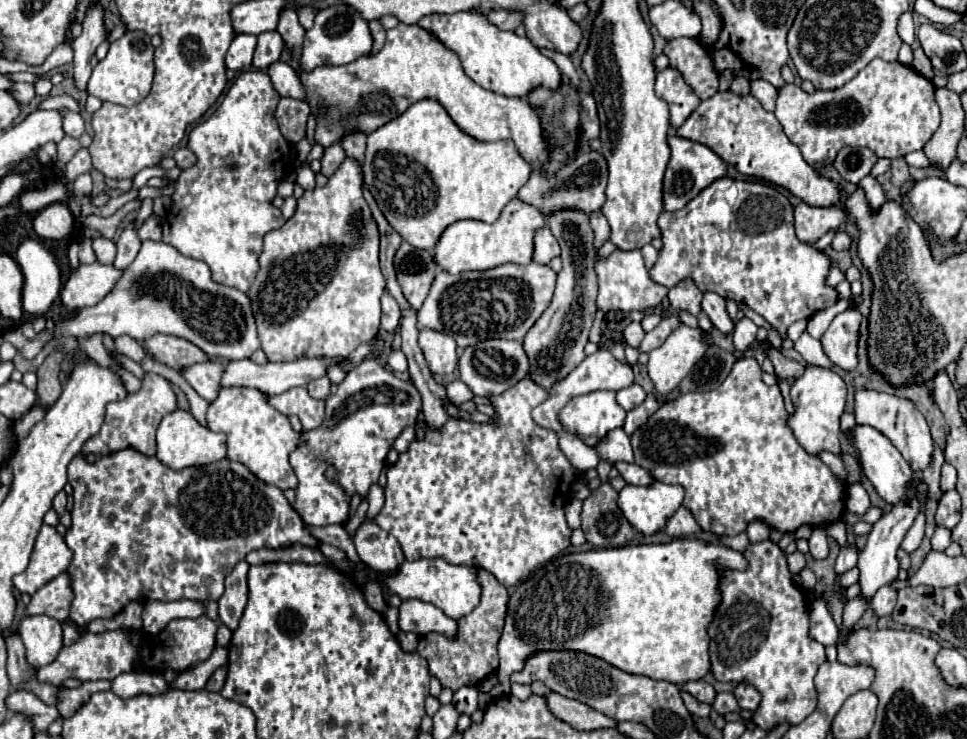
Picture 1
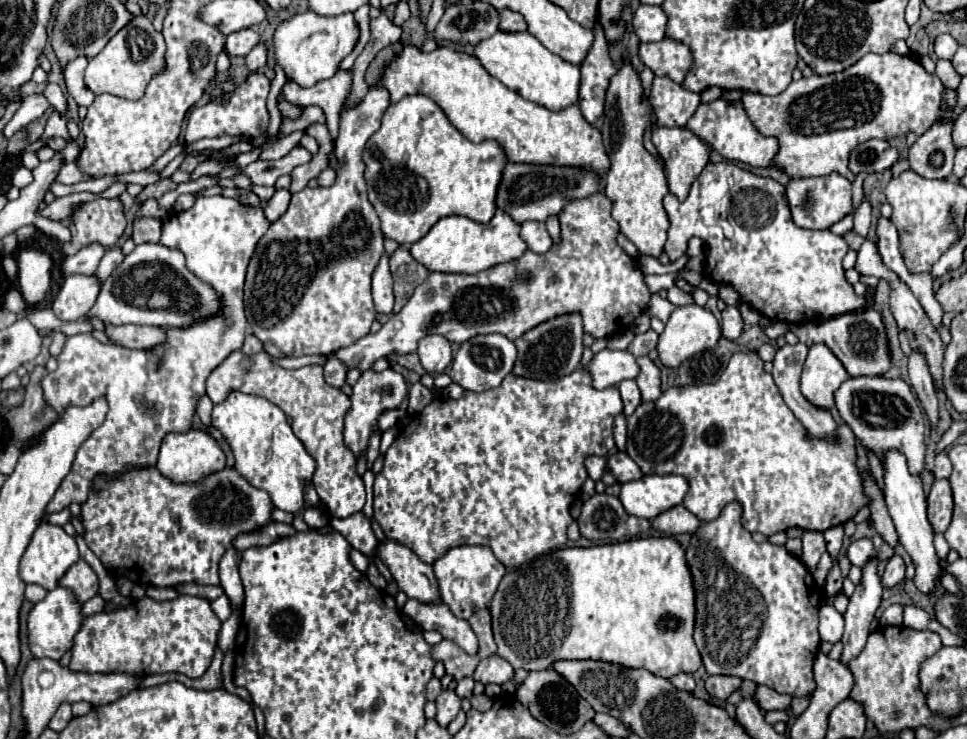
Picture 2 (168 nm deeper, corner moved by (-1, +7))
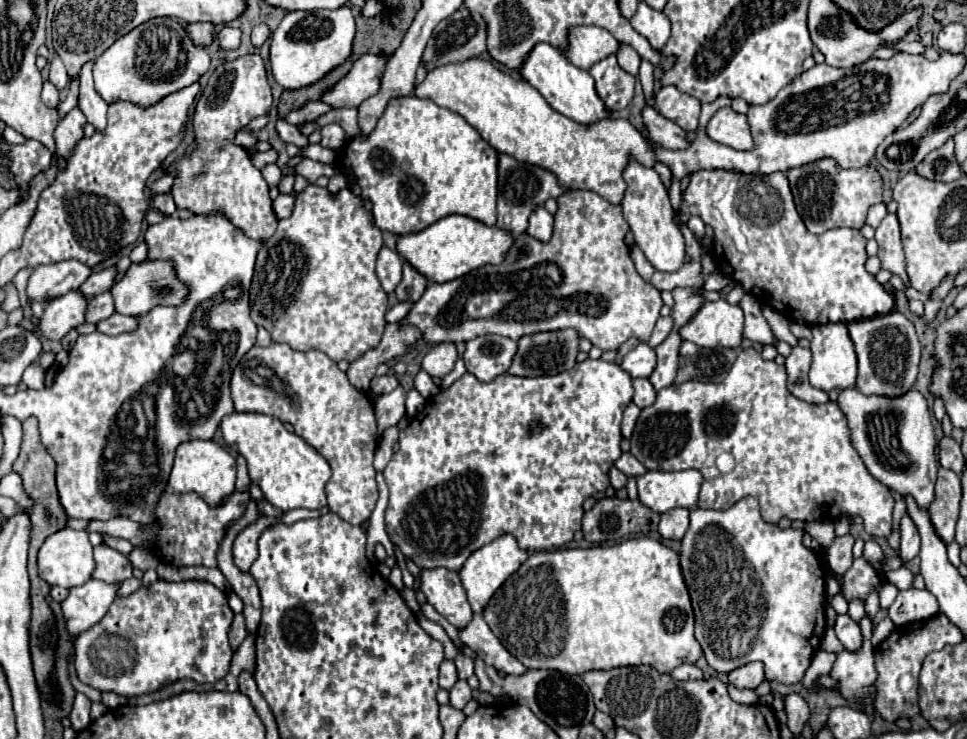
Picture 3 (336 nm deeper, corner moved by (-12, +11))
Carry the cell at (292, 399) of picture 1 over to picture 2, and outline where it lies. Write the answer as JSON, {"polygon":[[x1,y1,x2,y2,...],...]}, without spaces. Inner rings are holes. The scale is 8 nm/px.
{"polygon":[[242,350,232,352,206,380,206,394,214,404,226,400,230,392,258,394,276,404,288,418,292,432,302,440,310,456,316,458,318,470,314,472,312,484,320,502,328,508,334,518,348,518,360,512,366,502,366,490,360,474,356,472,356,456,344,444,344,416,350,412,350,398,334,386,324,382,322,366,302,366,298,370,284,370,272,362,266,352,252,356,252,376,250,376,250,356]]}

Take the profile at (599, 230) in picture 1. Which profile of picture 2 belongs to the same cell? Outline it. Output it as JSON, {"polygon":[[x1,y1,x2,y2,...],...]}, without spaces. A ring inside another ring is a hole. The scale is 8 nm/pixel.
{"polygon":[[596,192,596,194,588,196,588,198,572,200,570,204,566,204,566,206,562,208,562,212,558,214,558,220,560,220,560,246,554,246,554,248,548,250,546,254,536,254,536,252,526,250,520,258,516,258,516,260,512,260,512,262,496,264,496,266,492,266,492,268,488,268,488,270,482,270,482,272,478,272,478,274,472,274,472,276,470,276,470,274,430,272,428,278,414,290,414,294,412,294,412,298,408,300,408,304,406,304,398,314,392,314,390,320,388,320,376,334,368,334,368,336,356,340,352,346,346,346,346,348,338,350,336,354,330,354,330,356,338,356,344,364,348,364,348,368,358,368,358,370,364,372,364,370,372,368,372,364,374,364,378,358,416,352,418,342,420,342,424,336,428,336,428,334,440,334,440,336,444,336,448,342,456,342,456,344,462,344,462,342,466,342,466,340,470,340,470,338,474,338,474,336,478,336,478,334,494,334,494,332,506,336,508,340,516,340,518,336,522,336,522,334,528,332,530,328,534,328,534,326,538,326,538,324,542,324,542,322,548,322,548,320,552,320,552,318,564,316,564,314,580,314,580,316,582,316,582,324,584,324,584,332,590,334,594,340,598,340,598,338,608,338,608,336,618,334,618,332,626,332,626,330,628,330,628,324,632,326,634,320,644,312,644,308,646,308,646,304,648,304,648,298,650,298,650,290,648,290,648,286,644,284,644,274,642,274,642,270,638,268,636,260,630,258,630,256,616,244,616,236,618,236,620,230,618,230,618,222,610,216,610,208,612,208,612,204,610,204,610,200,606,198,604,192]]}

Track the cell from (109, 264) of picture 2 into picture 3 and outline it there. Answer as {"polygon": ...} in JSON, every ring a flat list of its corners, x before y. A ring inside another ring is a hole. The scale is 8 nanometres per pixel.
{"polygon":[[117,266,103,268,103,270,99,270,99,272,93,272,93,274,79,286,79,290,81,290,85,296,103,294,103,292,107,292,107,290,113,286,115,276,117,276]]}

